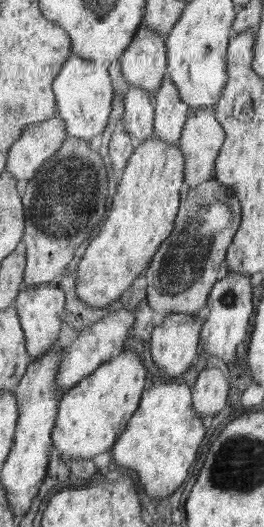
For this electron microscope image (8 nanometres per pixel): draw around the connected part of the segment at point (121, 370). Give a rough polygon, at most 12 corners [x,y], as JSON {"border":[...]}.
{"border":[[119,351],[62,396],[63,462],[102,461],[149,385]]}

